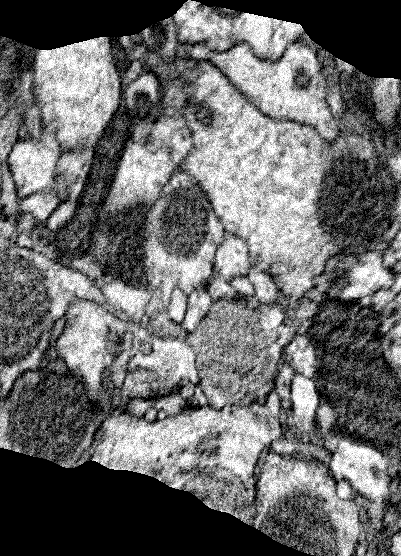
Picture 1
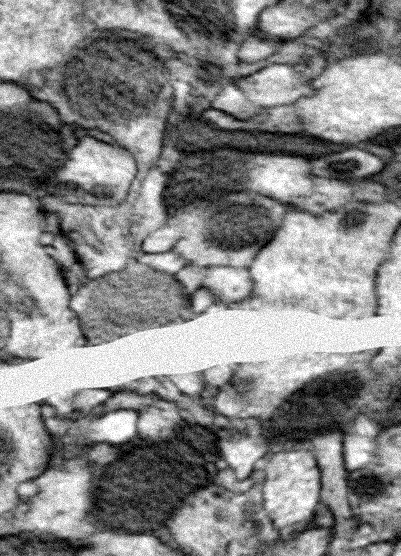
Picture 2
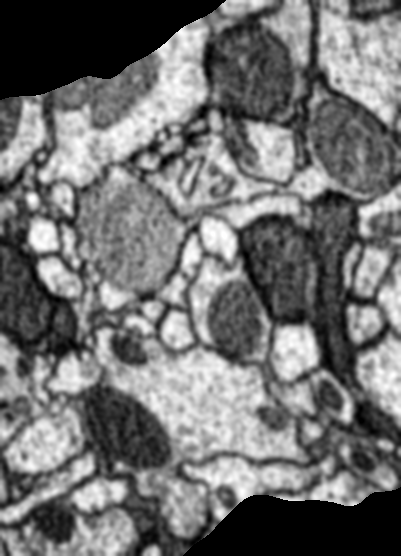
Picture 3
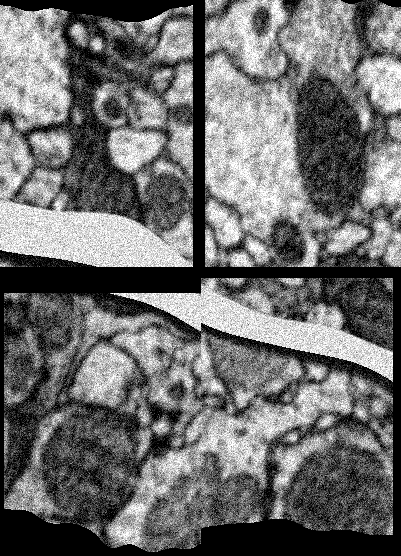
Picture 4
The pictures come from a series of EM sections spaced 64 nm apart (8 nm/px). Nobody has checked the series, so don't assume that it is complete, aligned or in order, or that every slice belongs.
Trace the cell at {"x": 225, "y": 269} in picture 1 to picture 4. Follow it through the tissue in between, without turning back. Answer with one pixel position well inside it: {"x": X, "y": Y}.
{"x": 225, "y": 220}

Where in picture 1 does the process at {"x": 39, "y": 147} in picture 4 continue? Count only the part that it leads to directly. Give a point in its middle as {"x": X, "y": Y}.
{"x": 75, "y": 165}

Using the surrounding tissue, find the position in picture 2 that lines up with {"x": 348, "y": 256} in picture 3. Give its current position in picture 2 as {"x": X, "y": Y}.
{"x": 221, "y": 122}

